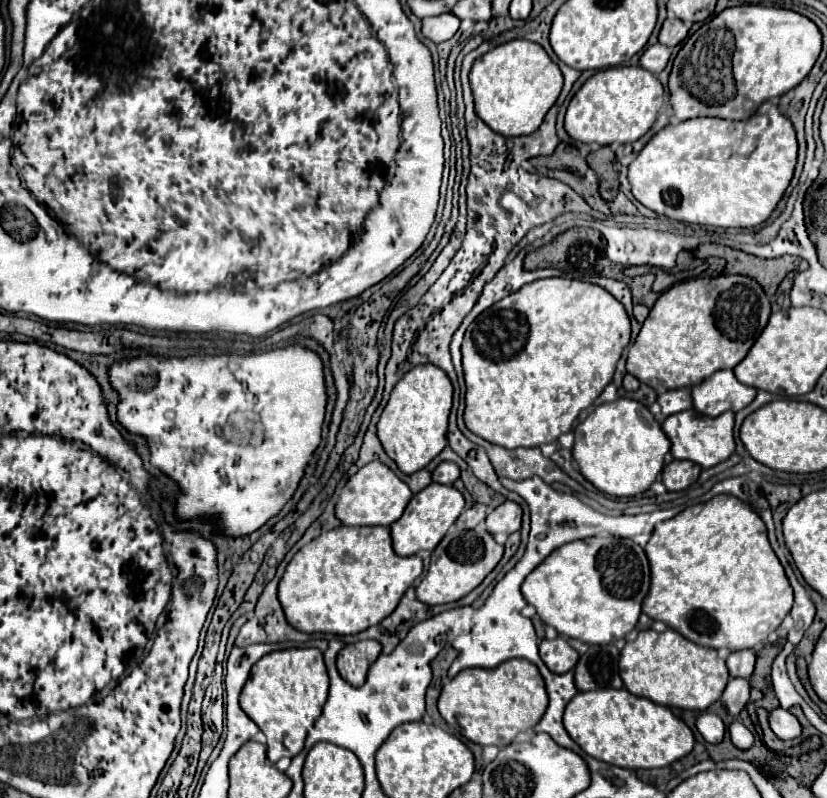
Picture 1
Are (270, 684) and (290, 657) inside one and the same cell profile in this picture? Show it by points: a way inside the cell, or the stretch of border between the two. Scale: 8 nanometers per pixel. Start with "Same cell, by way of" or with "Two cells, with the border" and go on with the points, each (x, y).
Same cell, by way of (277, 669)

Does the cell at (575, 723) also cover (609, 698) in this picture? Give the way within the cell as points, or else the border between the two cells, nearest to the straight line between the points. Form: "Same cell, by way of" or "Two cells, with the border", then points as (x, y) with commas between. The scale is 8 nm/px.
Same cell, by way of (591, 709)

